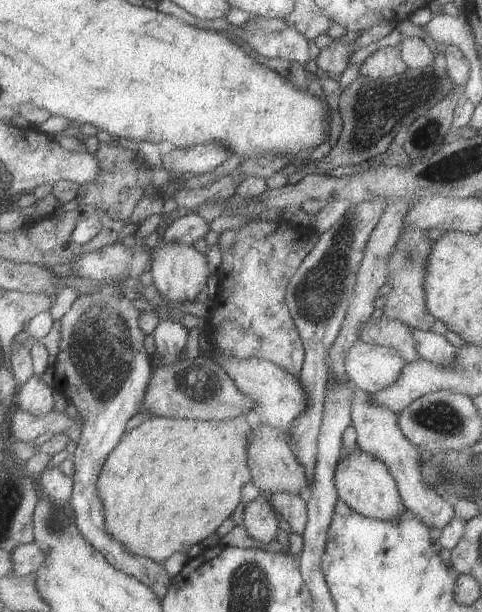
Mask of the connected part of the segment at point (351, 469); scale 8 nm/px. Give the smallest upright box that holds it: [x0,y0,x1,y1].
[334,445,405,520]

